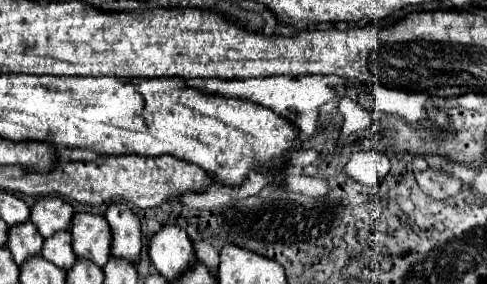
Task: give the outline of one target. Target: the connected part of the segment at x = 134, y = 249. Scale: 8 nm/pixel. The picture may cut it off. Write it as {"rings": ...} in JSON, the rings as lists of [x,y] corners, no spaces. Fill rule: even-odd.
{"rings":[[[110,205],[106,211],[106,221],[112,229],[112,255],[138,265],[142,251],[138,217],[126,205]]]}

